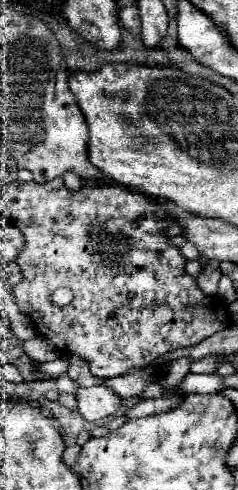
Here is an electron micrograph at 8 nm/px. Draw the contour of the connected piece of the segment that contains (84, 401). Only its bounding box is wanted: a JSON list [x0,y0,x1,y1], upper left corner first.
[76,386,122,422]

